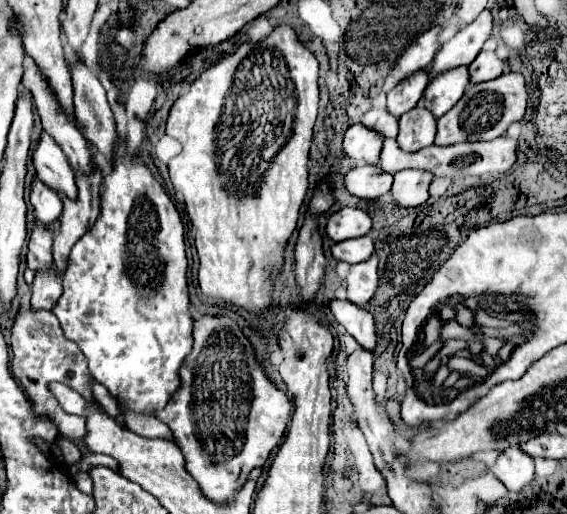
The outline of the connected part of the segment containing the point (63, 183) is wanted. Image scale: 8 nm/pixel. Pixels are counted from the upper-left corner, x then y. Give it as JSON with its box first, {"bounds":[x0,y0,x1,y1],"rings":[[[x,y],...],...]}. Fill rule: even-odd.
{"bounds":[33,133,77,201],"rings":[[[41,133],[37,151],[33,155],[33,163],[39,179],[49,189],[71,201],[77,199],[75,171],[71,169],[67,157],[63,157],[63,151],[51,141],[51,137],[47,137],[47,133]]]}

